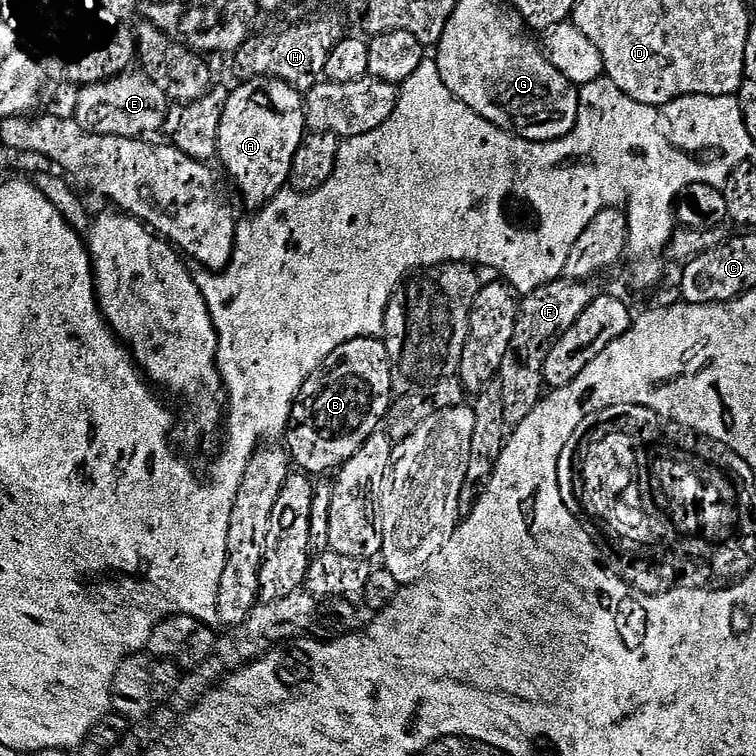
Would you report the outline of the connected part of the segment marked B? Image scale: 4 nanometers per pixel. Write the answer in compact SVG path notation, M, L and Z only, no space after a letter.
M383 339L343 344L331 363L304 383L292 405L286 447L293 465L312 478L343 468L385 423L393 399L392 363Z

